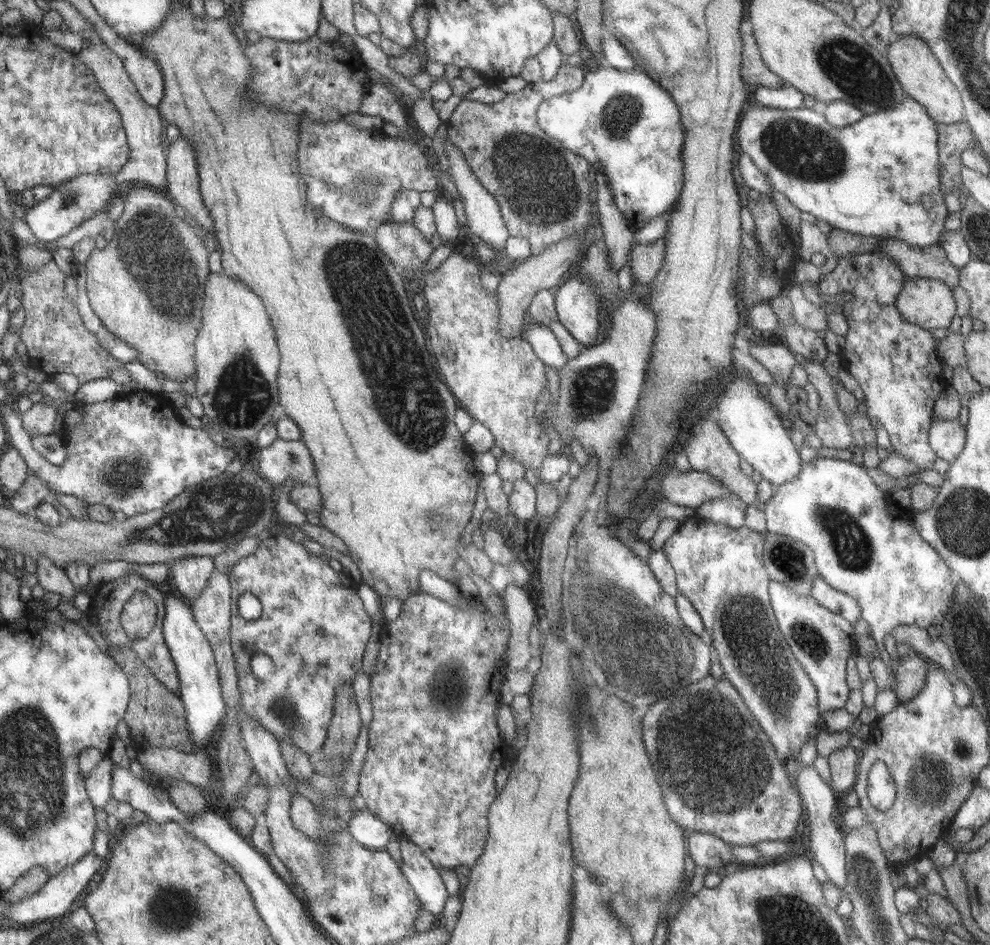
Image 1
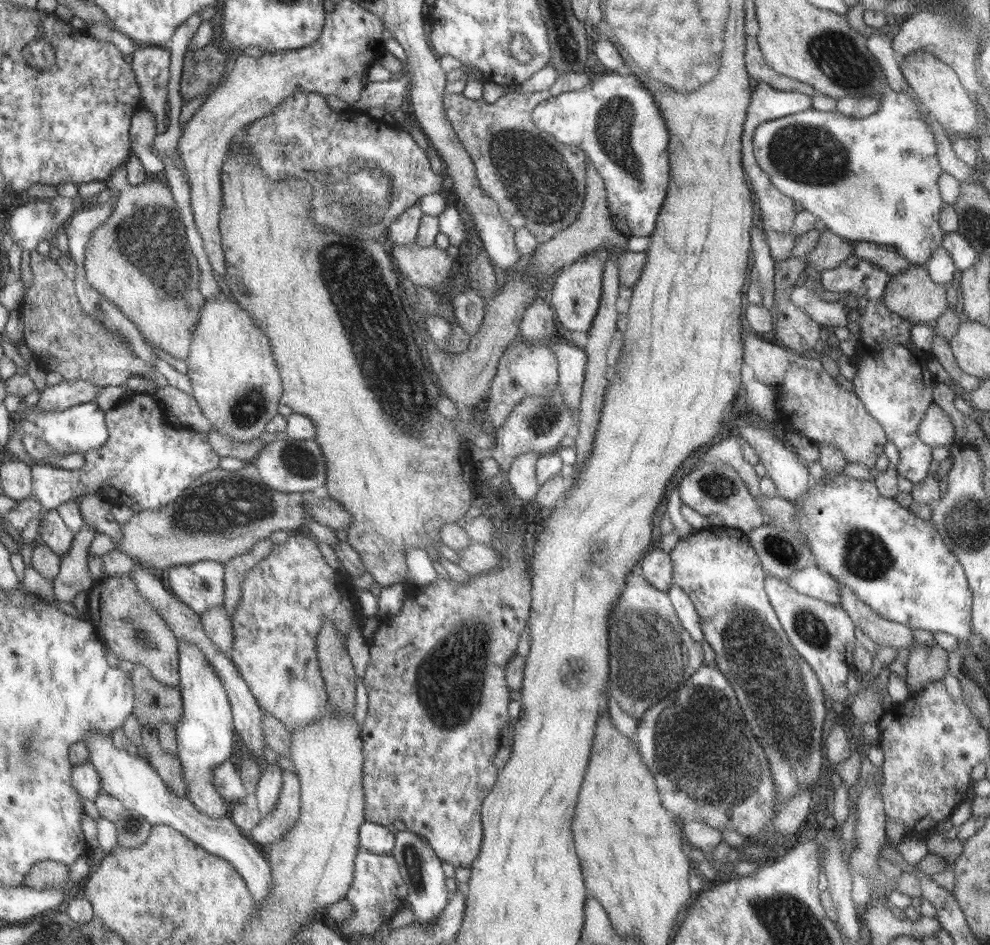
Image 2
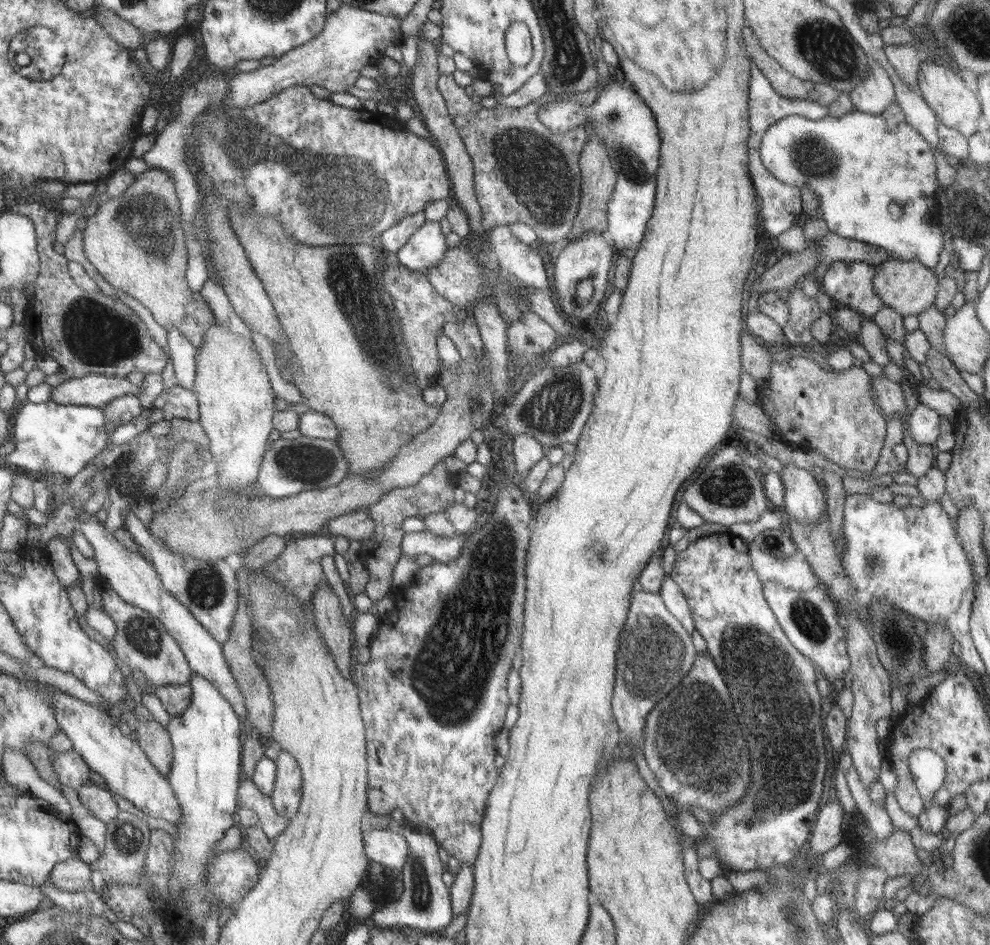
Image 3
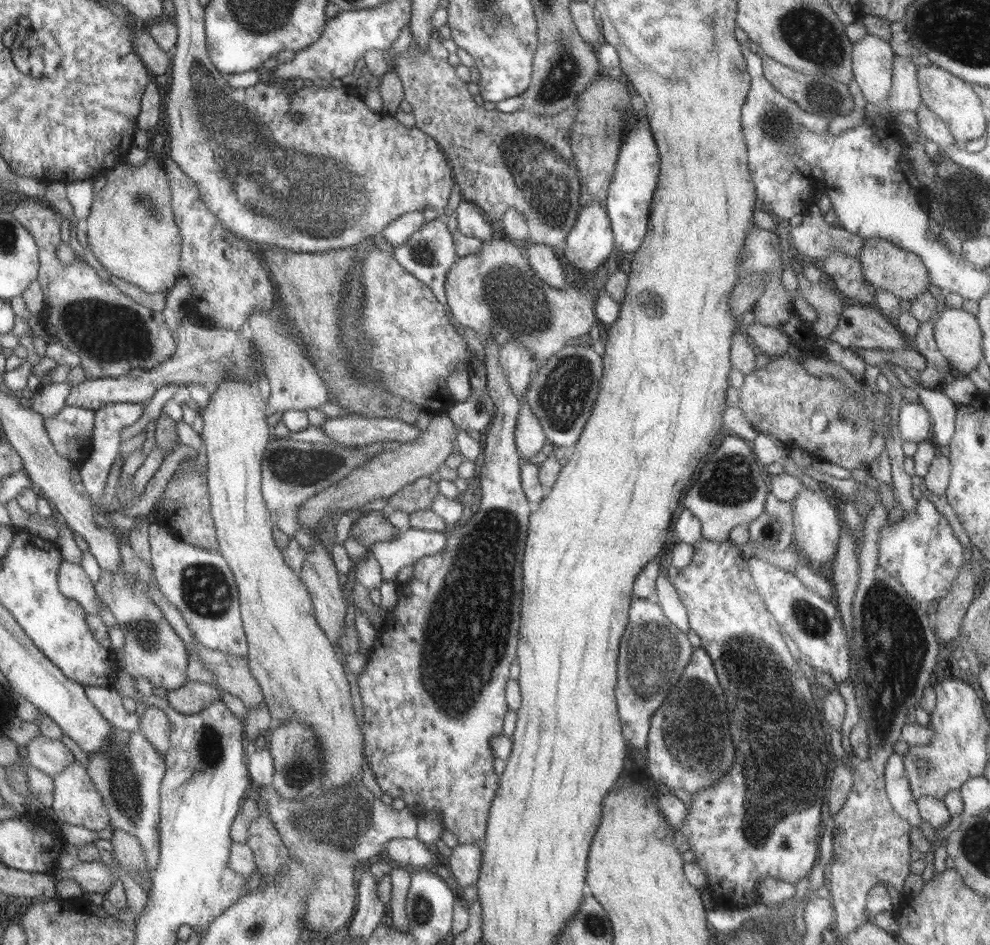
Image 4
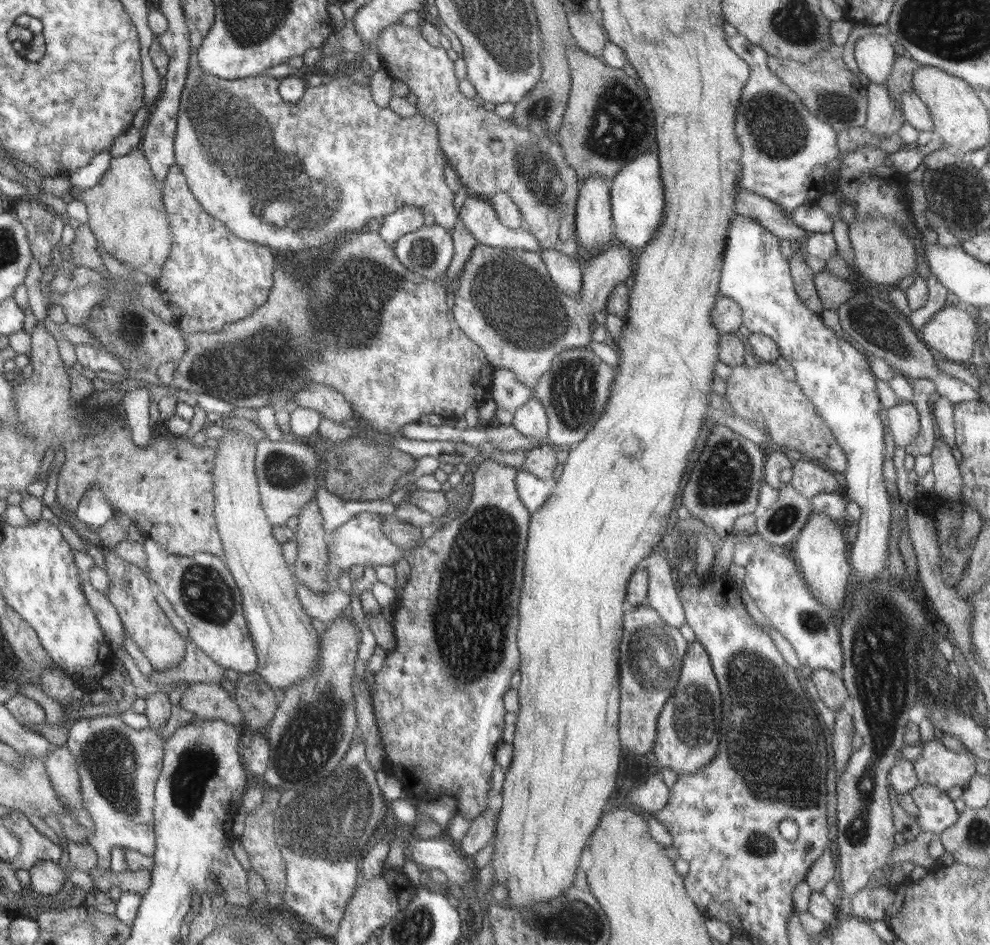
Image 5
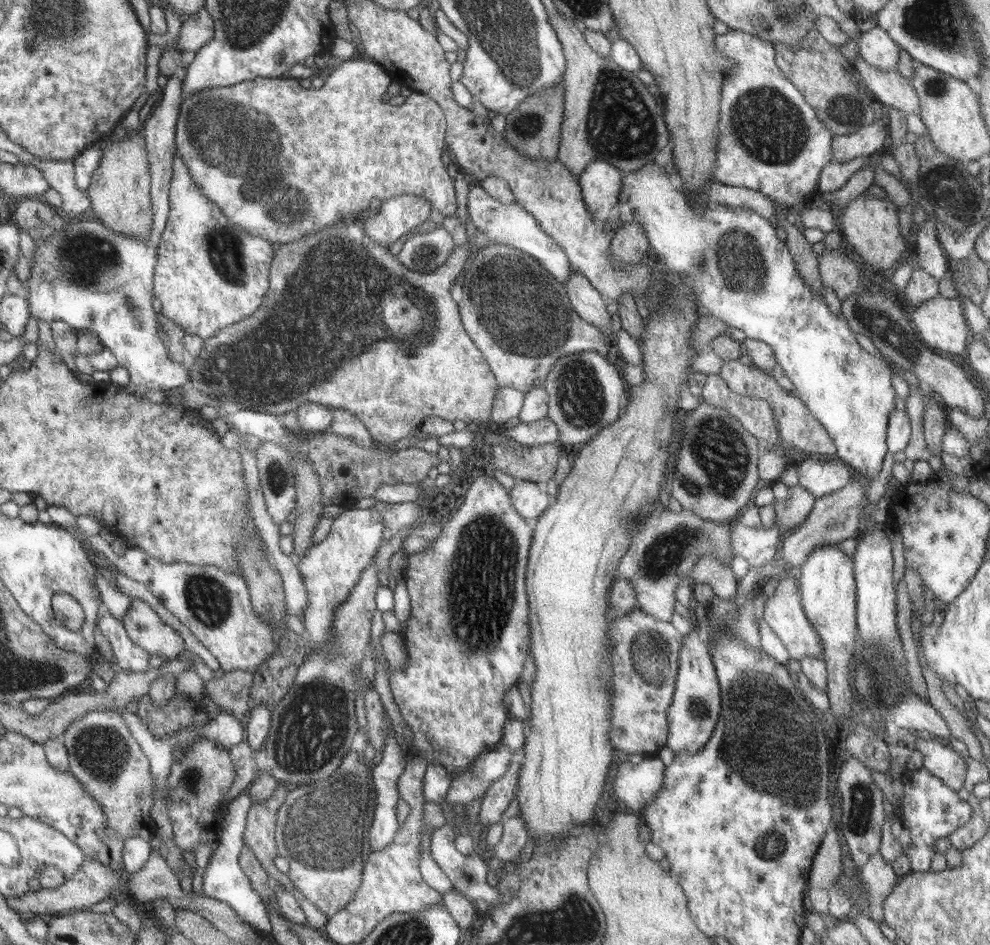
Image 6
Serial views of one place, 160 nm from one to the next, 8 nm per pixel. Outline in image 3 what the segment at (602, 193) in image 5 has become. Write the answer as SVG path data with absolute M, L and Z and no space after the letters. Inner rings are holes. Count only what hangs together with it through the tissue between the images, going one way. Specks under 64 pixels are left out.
M586 233L572 242L568 242L555 248L554 254L554 290L560 303L560 309L569 318L570 322L576 320L586 320L592 312L598 310L600 302L604 300L608 286L610 286L610 266L612 266L612 254L614 250L602 236L604 233ZM582 280L592 280L594 293L590 300L578 299L576 286Z

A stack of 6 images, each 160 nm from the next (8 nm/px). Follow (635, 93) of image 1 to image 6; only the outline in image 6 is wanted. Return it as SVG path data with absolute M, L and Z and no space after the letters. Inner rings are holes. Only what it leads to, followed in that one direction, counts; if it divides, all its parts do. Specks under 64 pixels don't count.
M650 163L645 168L639 171L631 172L625 176L625 185L622 187L621 192L621 211L622 211L622 225L628 225L634 221L640 223L642 231L646 231L646 238L649 238L650 249L654 252L659 260L663 260L666 266L675 270L690 286L693 290L697 303L700 309L704 310L704 314L712 315L719 318L722 322L725 322L729 327L740 328L747 334L747 338L753 338L766 344L769 344L774 352L777 361L777 366L782 367L784 374L786 374L793 383L793 393L798 398L802 399L802 402L807 406L807 409L814 415L814 418L824 426L828 431L830 438L837 446L836 456L841 458L854 472L854 477L869 484L874 478L880 474L882 470L882 462L884 462L884 456L888 452L887 447L887 424L888 417L891 410L895 409L894 399L897 394L892 384L893 373L895 368L893 364L890 364L886 358L875 357L864 350L862 347L861 339L853 333L850 326L847 325L843 314L838 317L830 311L824 303L824 299L819 294L816 294L809 286L804 284L802 278L798 274L795 267L794 259L790 254L789 248L786 248L784 242L780 242L780 238L776 238L776 230L772 223L768 223L766 219L758 215L757 212L752 210L746 210L744 208L733 208L722 205L709 205L708 207L701 208L693 206L693 203L689 202L687 195L681 191L676 191L670 184L669 175L666 169L657 164Z

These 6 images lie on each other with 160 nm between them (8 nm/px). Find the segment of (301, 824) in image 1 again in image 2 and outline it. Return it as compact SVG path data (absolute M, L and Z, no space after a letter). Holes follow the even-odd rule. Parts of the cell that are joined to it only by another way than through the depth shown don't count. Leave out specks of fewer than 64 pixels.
M283 770L283 785L282 790L276 805L276 808L265 815L261 822L256 825L249 833L254 838L254 842L258 842L258 845L264 847L270 846L274 843L282 841L282 837L292 830L301 817L301 781L298 775Z

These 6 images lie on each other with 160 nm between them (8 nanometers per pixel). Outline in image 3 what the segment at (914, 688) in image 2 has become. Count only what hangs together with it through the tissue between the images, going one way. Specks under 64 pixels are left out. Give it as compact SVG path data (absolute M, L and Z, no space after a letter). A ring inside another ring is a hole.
M934 625L928 628L922 641L924 642L922 658L925 670L928 674L943 670L944 664L948 662L948 658L952 654L951 647L955 643L954 636L944 625Z

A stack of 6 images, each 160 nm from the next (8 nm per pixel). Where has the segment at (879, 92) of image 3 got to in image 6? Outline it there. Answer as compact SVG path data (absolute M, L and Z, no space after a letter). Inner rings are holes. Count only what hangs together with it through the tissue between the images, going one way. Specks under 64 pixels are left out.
M878 26L860 35L861 58L878 70L897 70L901 49L901 46Z

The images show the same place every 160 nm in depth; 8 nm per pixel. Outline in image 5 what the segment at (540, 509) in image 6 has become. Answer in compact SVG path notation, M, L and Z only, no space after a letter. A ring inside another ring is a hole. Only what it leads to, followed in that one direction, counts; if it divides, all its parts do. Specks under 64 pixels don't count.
M520 469L517 476L517 487L522 502L531 513L536 512L548 497L555 491L555 482L534 476L534 473Z

